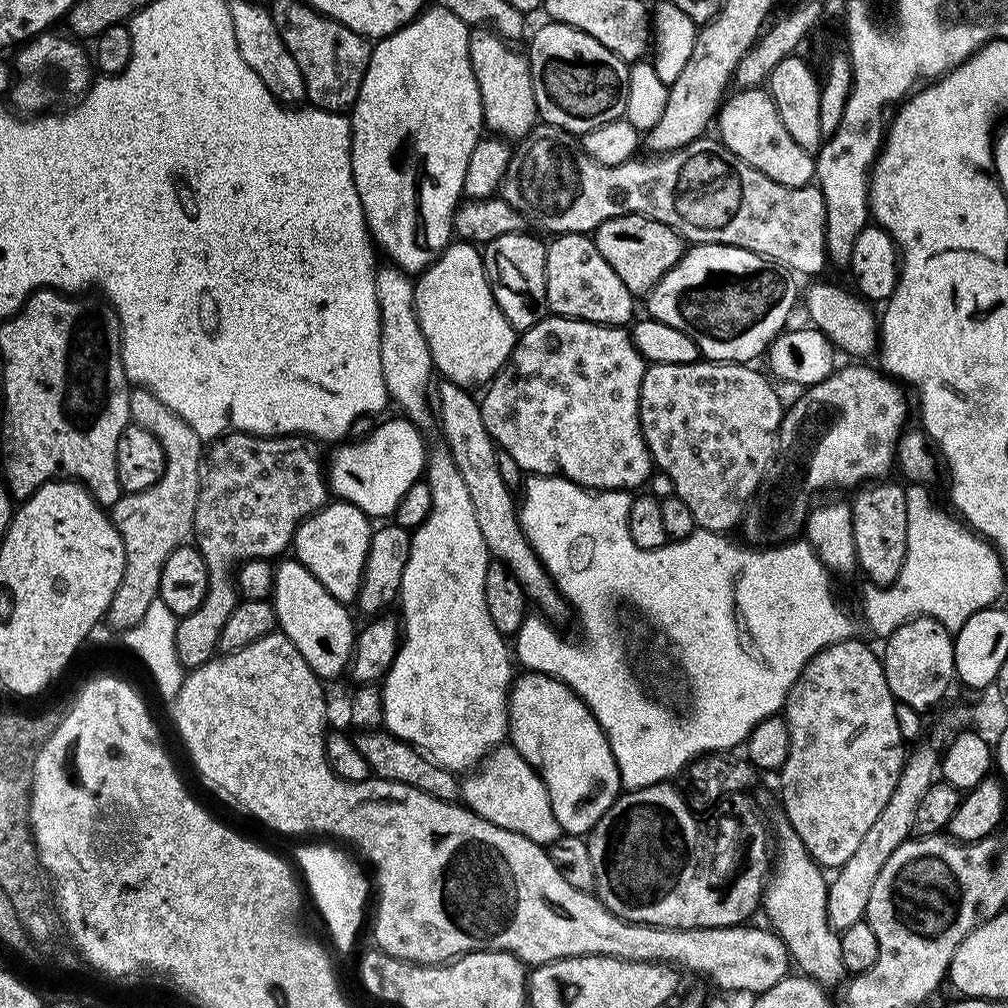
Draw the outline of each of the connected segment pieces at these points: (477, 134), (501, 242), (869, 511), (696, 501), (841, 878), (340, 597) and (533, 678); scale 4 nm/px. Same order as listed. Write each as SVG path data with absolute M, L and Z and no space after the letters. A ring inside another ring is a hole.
M437 6L425 7L416 19L405 28L399 28L394 34L375 41L370 58L370 66L366 66L366 78L362 78L362 90L358 90L358 98L350 109L352 121L352 173L354 186L358 190L358 198L362 202L364 221L368 224L369 237L375 247L381 248L389 256L391 263L401 271L409 274L419 274L426 271L435 260L453 243L453 216L457 205L464 196L464 179L466 178L466 162L470 162L470 150L482 139L484 128L484 107L480 97L480 87L474 78L474 70L470 66L470 46L468 45L469 25L458 18L450 9Z
M527 231L504 234L485 243L482 248L484 272L488 275L488 284L496 299L496 305L502 310L506 322L517 333L532 328L538 321L545 319L548 312L546 298L546 254L545 241L536 236L527 236Z
M869 482L850 500L856 562L859 571L864 571L876 586L892 584L894 578L898 578L898 570L902 570L902 562L906 558L906 526L910 507L910 496L906 488L904 492L903 483L884 483L888 482Z
M703 358L697 359L695 364L649 363L644 369L644 377L640 387L640 429L648 447L648 453L652 455L653 465L658 469L658 472L664 475L661 477L667 483L672 484L675 496L682 498L682 502L686 502L687 508L690 509L690 514L694 514L696 527L704 528L707 532L728 534L731 533L730 530L735 524L737 527L743 521L745 511L752 497L760 491L760 485L764 483L778 456L778 437L780 423L786 411L785 405L783 403L780 405L780 396L772 389L773 381L767 375L764 375L765 377L744 376L744 370L746 370L744 364L717 362Z
M920 748L917 752L909 751L907 753L904 769L898 778L898 786L894 786L894 794L890 794L890 802L886 802L882 814L878 814L874 826L870 826L869 832L864 835L862 843L858 845L858 850L854 850L854 854L850 854L850 858L846 858L846 862L841 868L835 869L833 876L836 877L831 877L828 886L828 921L833 928L843 930L854 926L854 922L865 919L864 911L870 902L870 890L874 886L874 878L878 878L878 874L882 874L882 866L886 866L890 854L894 854L894 850L898 850L898 846L902 846L902 842L913 835L914 817L918 815L918 805L922 803L926 790L930 790L930 786L937 783L939 767L940 756L932 748Z
M329 502L300 523L290 548L295 560L306 566L339 604L348 606L359 594L373 531L373 521L358 506Z
M543 672L520 675L508 693L508 740L542 778L561 833L584 836L622 791L610 742L577 689Z

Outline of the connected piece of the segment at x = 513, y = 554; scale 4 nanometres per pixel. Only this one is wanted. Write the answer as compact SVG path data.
M441 383L441 388L434 392L434 404L438 409L438 428L444 435L443 443L448 453L454 458L454 466L458 466L458 474L462 474L462 482L466 482L466 491L470 493L470 502L474 505L474 515L478 521L478 530L482 530L482 538L486 542L489 553L511 572L512 577L524 588L524 595L533 605L536 604L545 617L553 618L566 608L564 595L556 588L556 583L544 568L544 564L536 556L536 551L524 536L518 517L518 504L512 496L513 489L502 480L498 470L495 452L496 443L486 430L486 422L482 422L480 400L469 389L460 388L457 384Z

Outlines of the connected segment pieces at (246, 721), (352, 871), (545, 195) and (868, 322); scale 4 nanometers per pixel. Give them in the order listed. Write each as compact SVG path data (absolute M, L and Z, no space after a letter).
M271 632L266 638L258 638L250 646L240 648L236 652L225 652L215 658L207 660L201 668L193 668L187 673L174 698L176 704L172 708L172 720L196 763L196 768L212 784L225 788L244 808L249 808L262 823L276 832L285 832L288 836L304 836L300 838L331 838L341 845L347 846L361 861L368 860L367 867L372 867L371 875L374 884L380 887L380 901L376 904L376 921L372 924L372 936L376 939L375 947L387 956L399 960L407 960L409 964L446 964L468 952L509 952L518 957L526 966L549 964L555 960L565 960L575 956L613 956L623 960L650 960L657 964L670 964L677 969L688 972L701 972L708 980L713 980L725 993L752 992L759 994L770 990L770 986L778 986L790 972L790 957L784 939L771 927L748 928L752 926L737 926L734 928L655 928L653 924L631 924L616 916L592 892L574 890L566 878L554 866L548 857L547 847L535 844L530 838L522 834L514 834L514 830L502 830L502 826L494 826L494 822L486 822L478 813L460 802L439 800L414 786L406 786L402 782L390 782L379 778L369 778L362 782L346 782L341 776L336 776L326 758L324 737L330 731L328 725L328 704L324 701L324 688L319 676L310 670L306 658L298 654L294 642L286 638L283 632Z
M304 842L301 844L304 845L297 850L294 864L302 877L303 887L307 895L308 892L312 895L312 900L316 903L316 908L320 911L320 916L324 919L324 924L328 927L337 950L348 952L355 946L356 935L360 932L360 923L364 920L364 903L368 900L368 884L370 888L369 877L365 869L343 847L335 843Z
M543 122L537 123L536 127L515 145L512 157L510 158L510 166L504 175L504 183L502 185L502 199L506 201L514 210L521 213L525 221L537 224L540 228L545 228L551 234L563 234L565 232L579 232L581 234L595 233L597 226L602 222L606 222L610 218L618 218L619 216L649 216L651 220L662 222L666 226L670 226L685 241L697 244L725 244L726 246L738 246L742 250L750 250L759 256L765 256L766 259L772 260L781 266L787 266L793 273L805 272L806 275L812 276L815 272L820 272L826 268L826 253L824 250L824 199L819 188L809 186L807 188L791 188L790 186L782 186L778 182L774 182L770 178L766 178L766 174L762 174L754 166L750 166L746 162L742 162L742 158L738 158L729 150L725 144L720 143L719 139L701 138L690 142L686 146L682 146L673 152L660 154L645 155L645 160L641 158L633 158L622 162L618 166L606 166L598 163L594 158L590 158L590 154L586 154L583 150L581 141L577 139L573 133L562 130L553 124Z
M812 284L808 289L802 292L802 308L808 311L811 327L817 328L820 333L832 342L833 349L842 351L848 355L848 358L868 358L868 356L877 351L880 342L880 326L877 313L872 313L873 305L865 300L863 296L855 291L847 292L844 288L839 288L836 284Z

